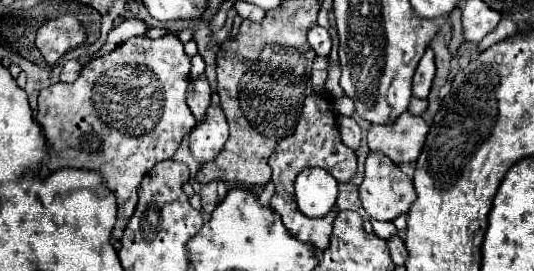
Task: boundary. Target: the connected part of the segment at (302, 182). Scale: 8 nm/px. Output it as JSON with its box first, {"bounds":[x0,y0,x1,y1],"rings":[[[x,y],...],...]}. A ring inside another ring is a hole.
{"bounds":[294,167,338,217],"rings":[[[306,167],[294,183],[298,209],[306,217],[324,217],[336,203],[338,183],[320,167]]]}

